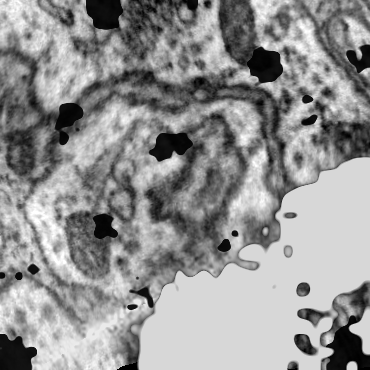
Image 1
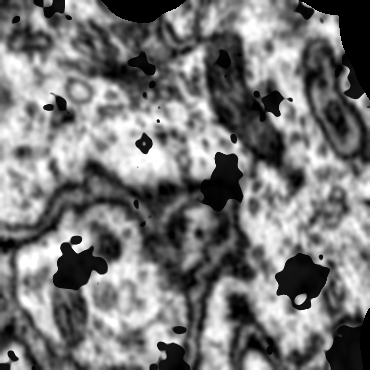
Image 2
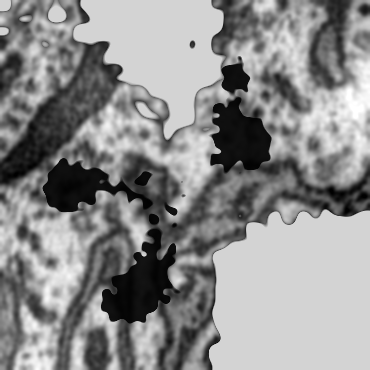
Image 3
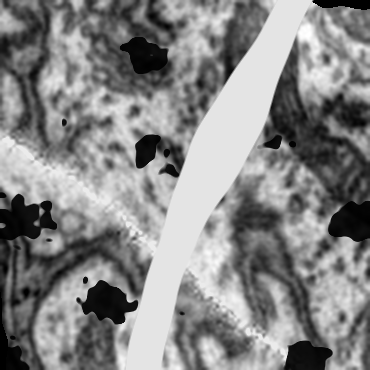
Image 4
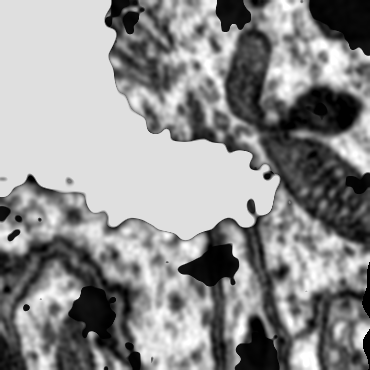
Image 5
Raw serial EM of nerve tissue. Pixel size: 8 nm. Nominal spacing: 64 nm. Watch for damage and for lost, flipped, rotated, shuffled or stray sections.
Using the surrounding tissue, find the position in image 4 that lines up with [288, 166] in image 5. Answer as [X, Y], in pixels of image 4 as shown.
[327, 170]

